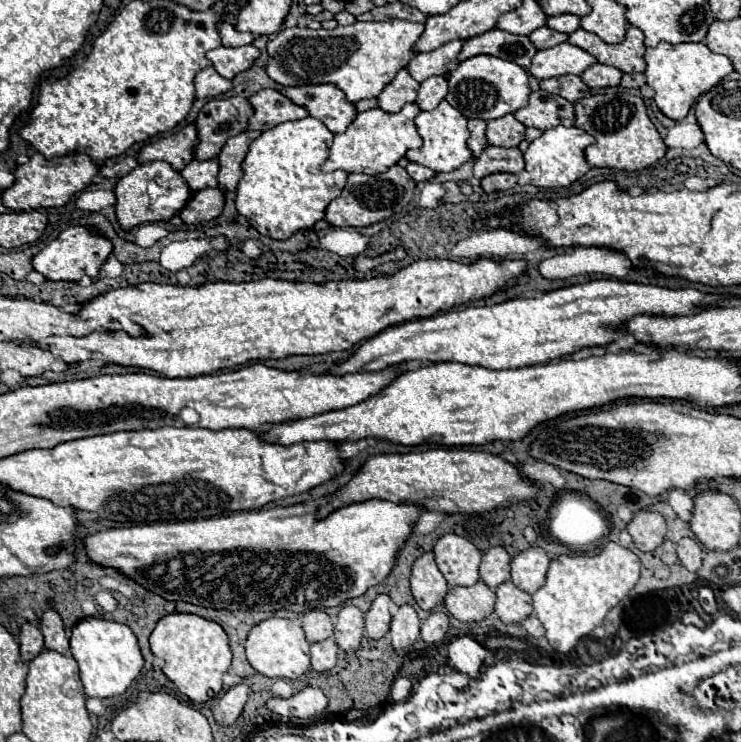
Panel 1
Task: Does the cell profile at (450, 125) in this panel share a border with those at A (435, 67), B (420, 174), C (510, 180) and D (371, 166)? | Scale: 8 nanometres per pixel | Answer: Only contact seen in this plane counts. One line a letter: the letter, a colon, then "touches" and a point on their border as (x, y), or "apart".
A: apart
B: touches (425, 166)
C: apart
D: touches (418, 133)

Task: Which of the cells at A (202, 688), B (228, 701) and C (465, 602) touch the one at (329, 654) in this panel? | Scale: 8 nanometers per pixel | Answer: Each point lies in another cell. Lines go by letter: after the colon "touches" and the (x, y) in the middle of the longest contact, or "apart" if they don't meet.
A: apart
B: apart
C: apart

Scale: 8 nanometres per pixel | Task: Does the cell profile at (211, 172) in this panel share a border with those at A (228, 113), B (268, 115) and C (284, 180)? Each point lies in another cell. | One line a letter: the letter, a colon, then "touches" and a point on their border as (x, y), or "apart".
A: touches (205, 159)
B: apart
C: apart

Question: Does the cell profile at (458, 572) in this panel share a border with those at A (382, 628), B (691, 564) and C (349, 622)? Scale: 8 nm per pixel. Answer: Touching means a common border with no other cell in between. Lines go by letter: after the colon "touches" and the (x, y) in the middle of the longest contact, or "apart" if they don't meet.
A: apart
B: apart
C: apart

